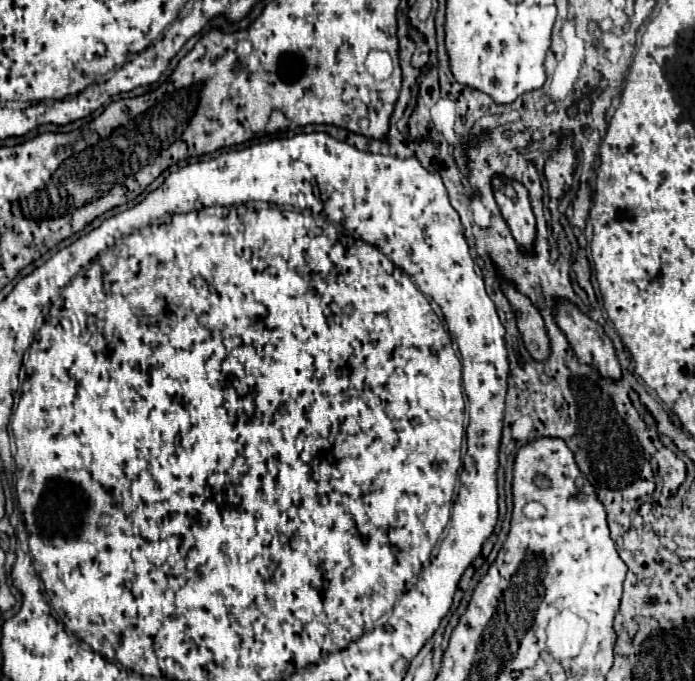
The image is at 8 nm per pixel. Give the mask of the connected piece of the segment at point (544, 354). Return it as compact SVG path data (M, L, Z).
M502 285L502 291L514 309L516 325L520 329L528 353L536 361L546 361L550 357L550 341L548 341L542 315L538 313L538 309L534 309L534 305L530 305L530 299L526 295L514 289L514 285Z

